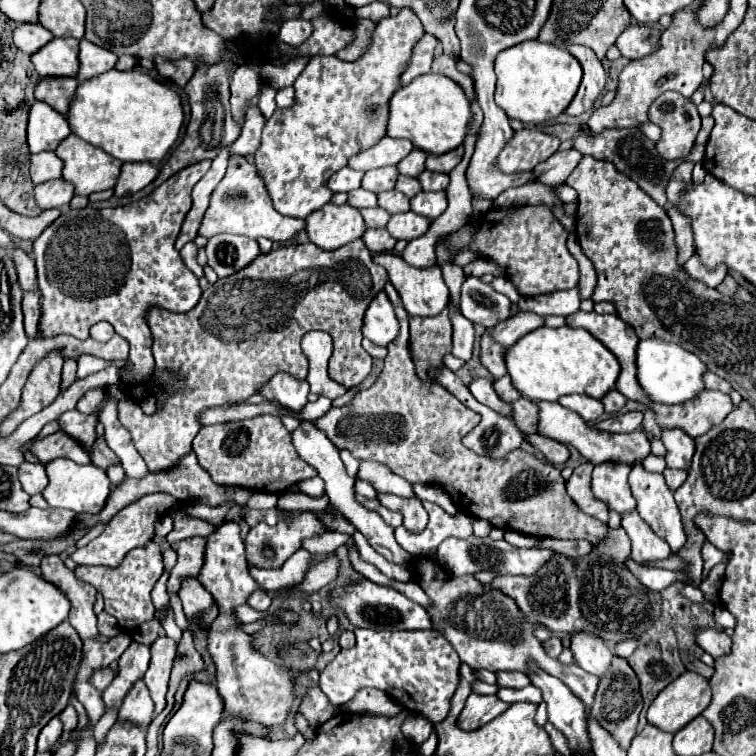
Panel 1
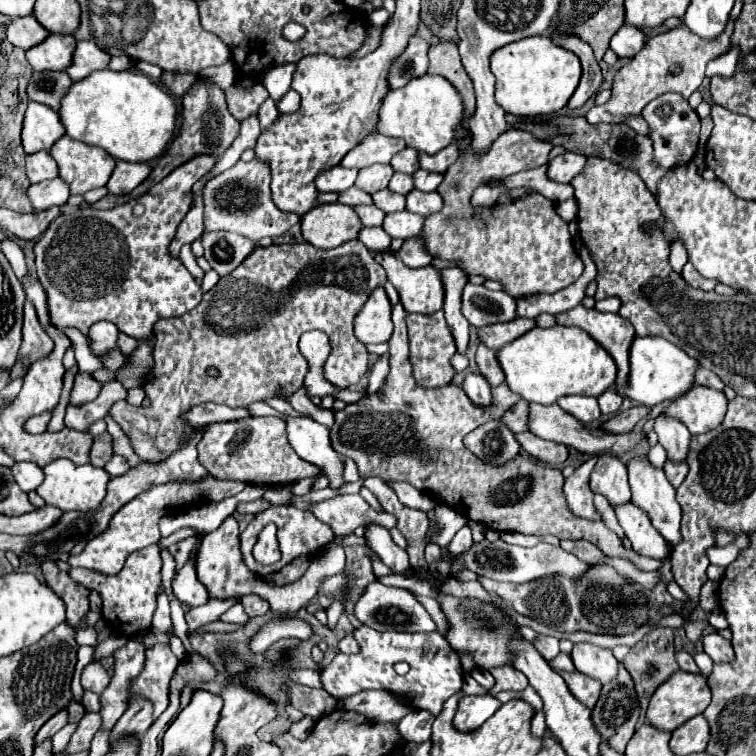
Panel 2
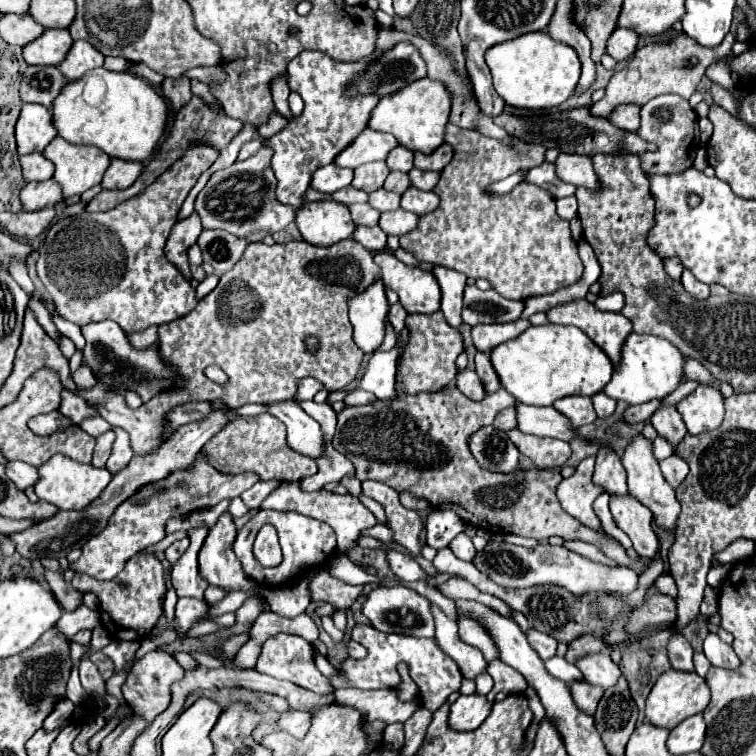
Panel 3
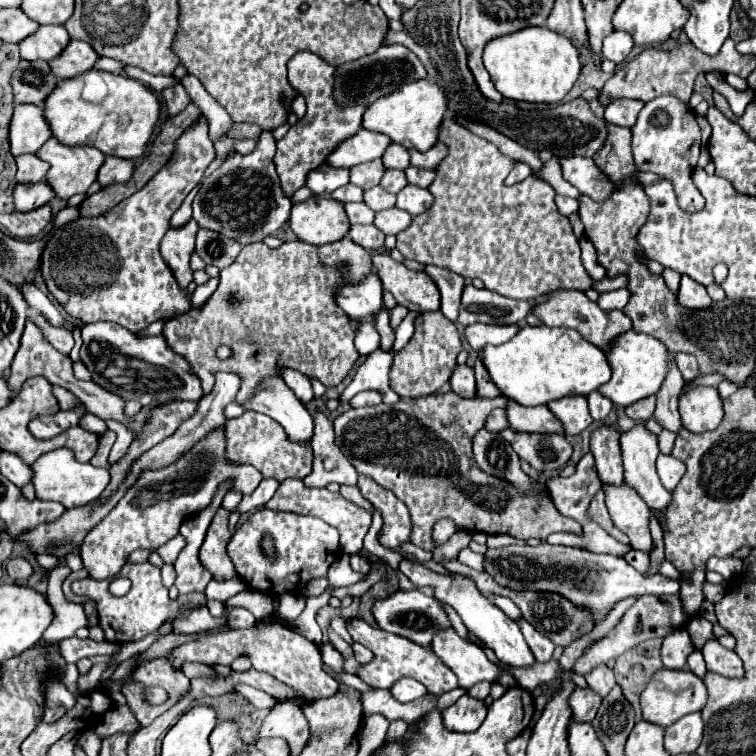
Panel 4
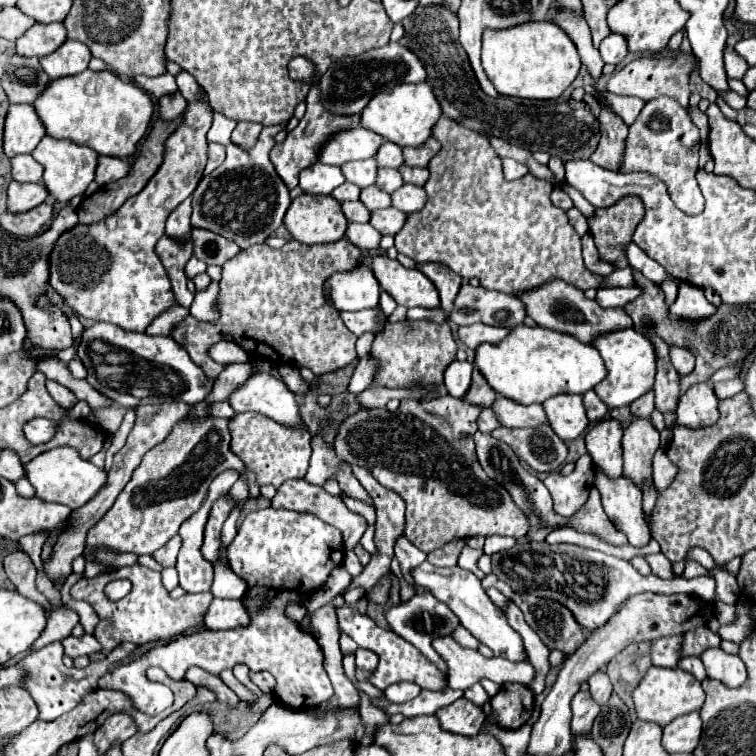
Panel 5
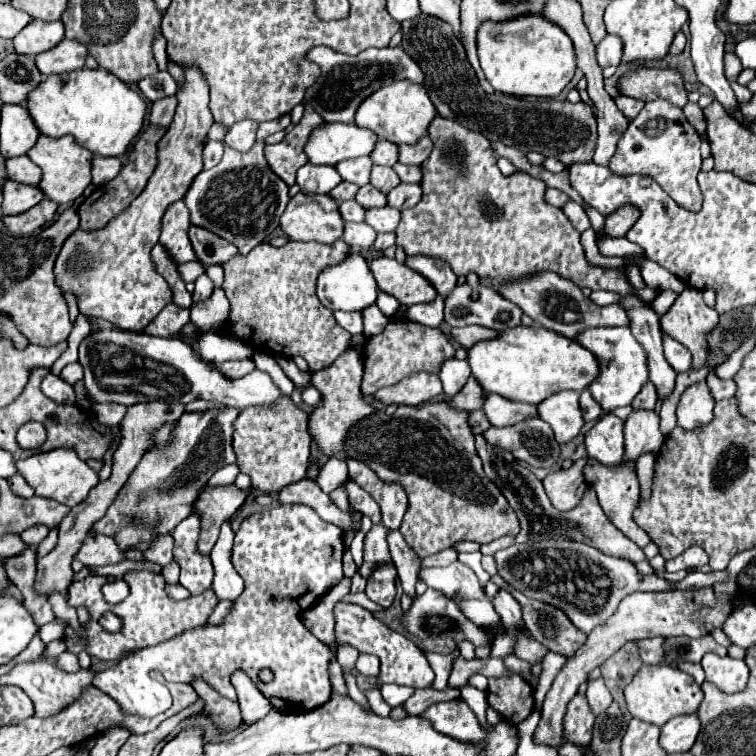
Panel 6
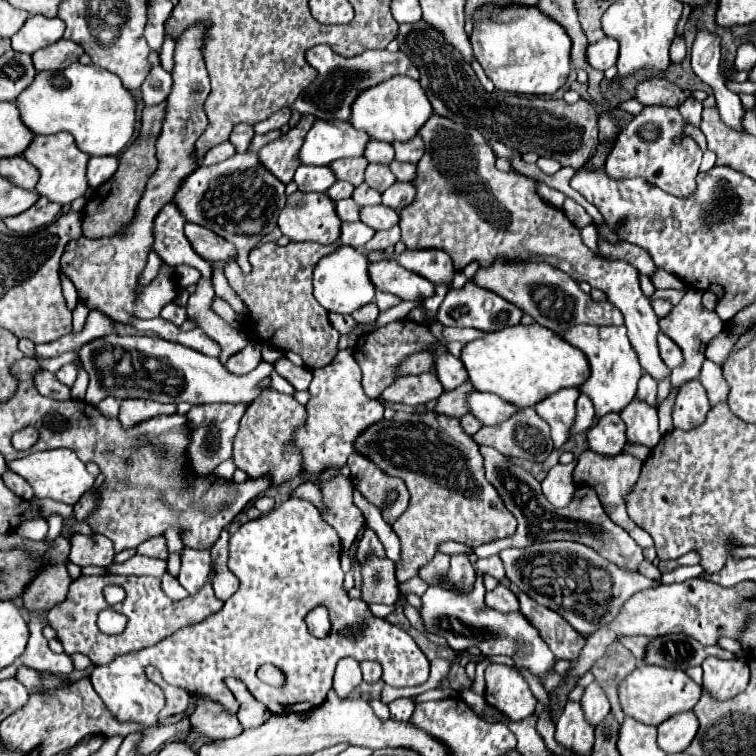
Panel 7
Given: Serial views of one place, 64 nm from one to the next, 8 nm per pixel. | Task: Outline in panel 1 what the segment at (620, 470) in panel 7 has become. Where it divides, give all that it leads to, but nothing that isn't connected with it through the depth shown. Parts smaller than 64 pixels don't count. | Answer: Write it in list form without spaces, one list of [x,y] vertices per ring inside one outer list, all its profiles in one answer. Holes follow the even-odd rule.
[[[638,512],[624,514],[622,516],[622,528],[628,532],[628,536],[632,540],[630,558],[634,562],[644,564],[644,562],[654,562],[654,560],[664,560],[672,554],[666,540],[658,538],[652,532],[652,528],[640,518]]]

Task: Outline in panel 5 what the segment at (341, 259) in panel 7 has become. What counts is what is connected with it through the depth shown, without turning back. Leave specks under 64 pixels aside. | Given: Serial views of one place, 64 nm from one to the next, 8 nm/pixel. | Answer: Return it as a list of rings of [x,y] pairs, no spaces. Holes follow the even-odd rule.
[[[360,264],[352,272],[338,272],[326,282],[326,292],[336,310],[364,310],[376,308],[380,298],[380,284],[374,272]]]

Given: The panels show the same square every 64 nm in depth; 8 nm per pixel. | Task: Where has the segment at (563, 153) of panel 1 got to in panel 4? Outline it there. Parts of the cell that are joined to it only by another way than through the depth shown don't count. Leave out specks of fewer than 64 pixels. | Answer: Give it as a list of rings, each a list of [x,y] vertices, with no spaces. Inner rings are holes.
[[[580,156],[560,158],[560,166],[564,180],[568,180],[582,194],[590,196],[596,202],[606,200],[614,190],[614,184],[600,172],[600,168],[594,164],[592,158],[580,158]]]

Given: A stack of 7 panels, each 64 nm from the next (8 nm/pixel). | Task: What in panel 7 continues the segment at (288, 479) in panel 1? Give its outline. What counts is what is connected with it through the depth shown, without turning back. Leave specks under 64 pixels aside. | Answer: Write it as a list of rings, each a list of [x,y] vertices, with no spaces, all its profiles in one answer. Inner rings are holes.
[[[276,390],[264,392],[256,402],[252,402],[242,420],[240,430],[234,436],[234,464],[244,470],[250,478],[268,476],[272,486],[280,486],[302,474],[302,452],[294,446],[294,432],[304,424],[306,408],[294,400],[294,396],[280,394]]]

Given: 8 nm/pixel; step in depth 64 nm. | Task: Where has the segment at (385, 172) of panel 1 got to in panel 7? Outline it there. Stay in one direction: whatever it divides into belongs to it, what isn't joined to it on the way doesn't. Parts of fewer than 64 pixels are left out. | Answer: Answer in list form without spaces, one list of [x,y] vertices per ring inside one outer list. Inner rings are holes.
[[[344,158],[344,160],[336,160],[330,164],[330,168],[338,176],[338,180],[346,180],[356,186],[360,186],[364,182],[366,166],[368,166],[366,158]]]

